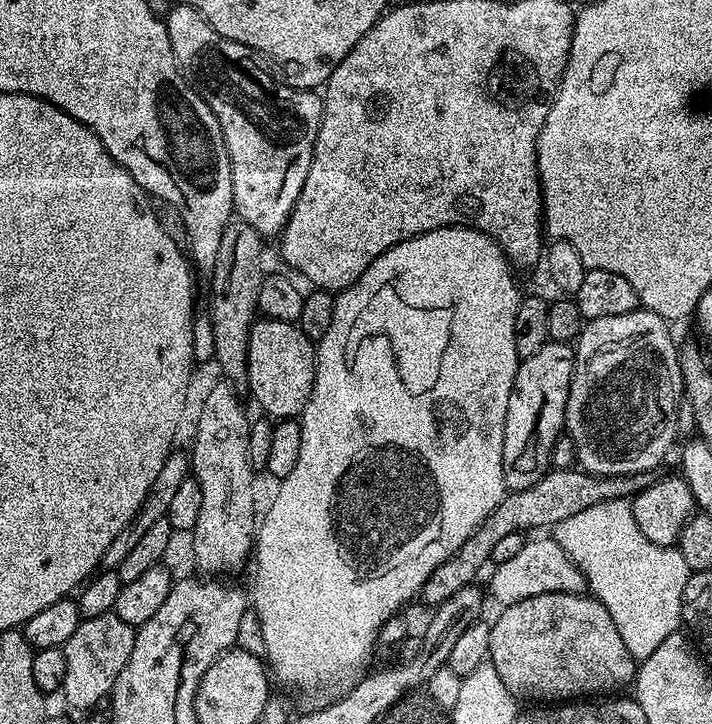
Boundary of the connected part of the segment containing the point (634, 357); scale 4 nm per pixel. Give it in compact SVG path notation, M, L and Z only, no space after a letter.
M637 310L626 314L614 314L606 318L589 320L580 329L580 335L574 341L576 361L574 362L574 374L570 382L570 394L566 402L566 418L564 426L566 435L571 438L576 447L576 464L581 469L595 476L633 476L639 472L651 472L659 469L664 455L672 448L672 443L678 440L676 433L676 411L682 396L685 395L684 375L680 369L680 353L678 344L672 341L672 332L669 321L662 319L658 314L647 310Z

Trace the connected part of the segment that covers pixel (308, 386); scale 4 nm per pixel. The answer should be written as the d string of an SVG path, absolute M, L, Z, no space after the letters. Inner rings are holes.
M257 319L250 330L248 343L248 387L254 399L260 403L261 413L272 418L296 418L303 412L312 393L316 377L316 344L293 321Z

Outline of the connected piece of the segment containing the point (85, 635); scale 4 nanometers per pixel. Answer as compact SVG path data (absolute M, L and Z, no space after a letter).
M115 610L106 614L98 614L98 618L81 619L78 630L70 634L63 646L66 658L66 678L62 689L62 697L72 708L92 708L99 700L109 699L118 674L122 674L122 666L130 658L130 650L134 650L136 628L122 622Z

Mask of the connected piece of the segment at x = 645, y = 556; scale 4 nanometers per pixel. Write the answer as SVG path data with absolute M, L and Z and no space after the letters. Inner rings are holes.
M611 500L590 506L590 510L581 510L571 518L555 524L550 536L580 567L587 591L603 602L606 610L610 610L610 618L614 618L614 626L618 626L618 634L622 634L626 650L630 650L637 662L650 658L650 654L654 654L654 650L658 650L658 646L662 646L662 642L681 627L682 594L690 575L686 558L682 558L679 547L658 546L646 538L646 534L638 530L638 522L634 522L628 500Z

